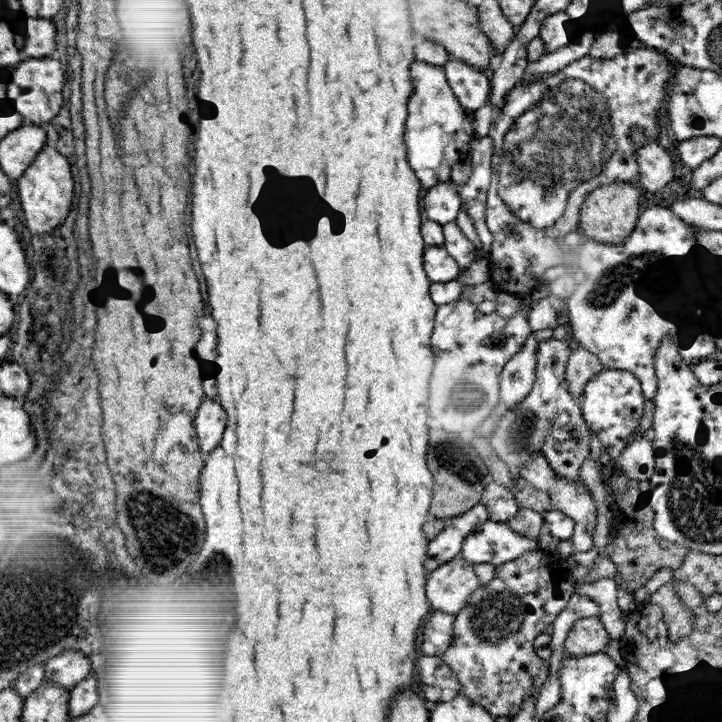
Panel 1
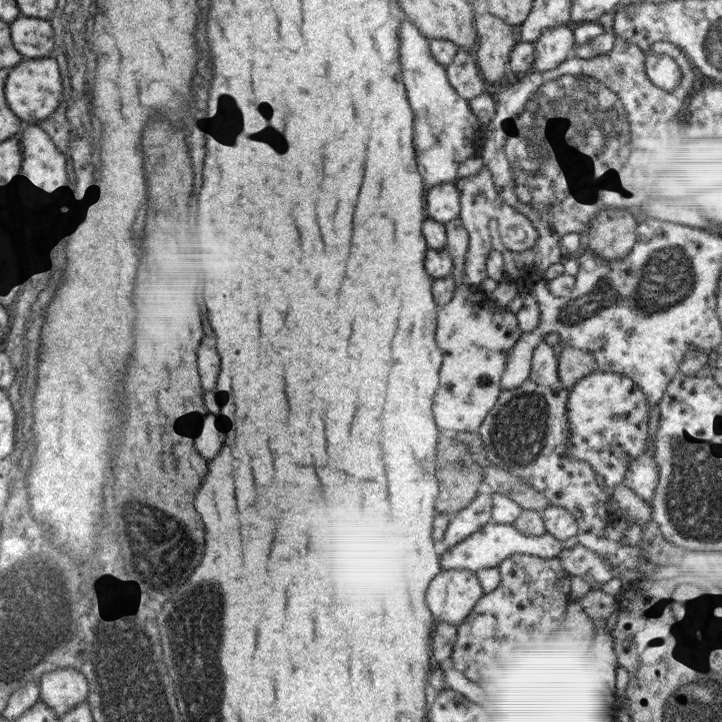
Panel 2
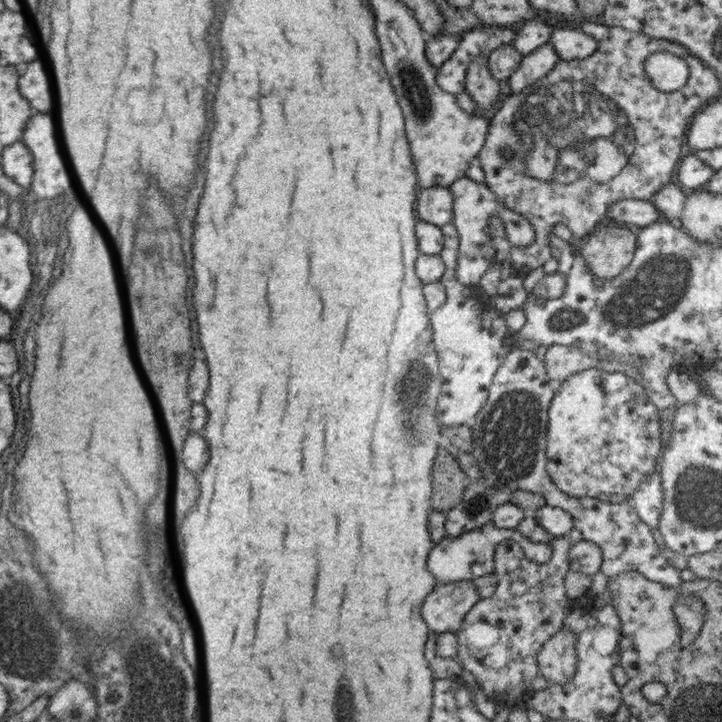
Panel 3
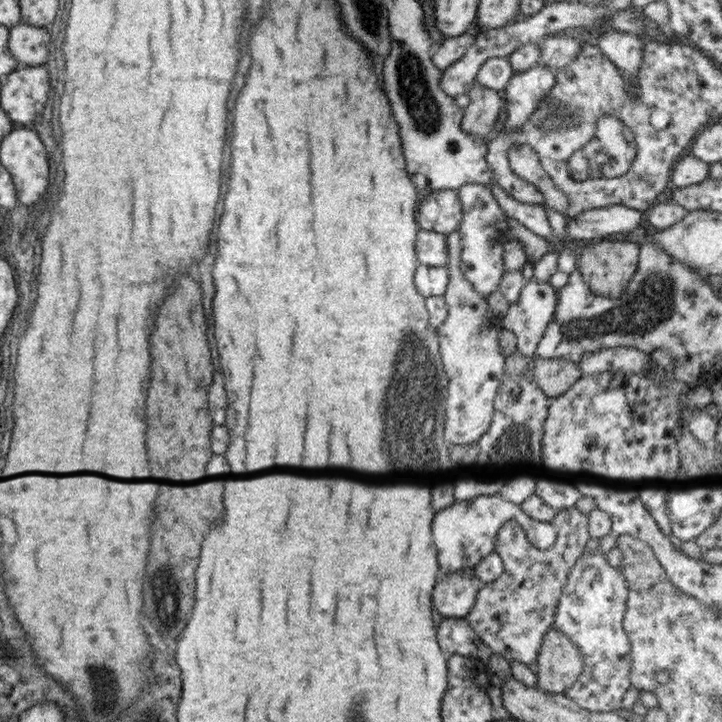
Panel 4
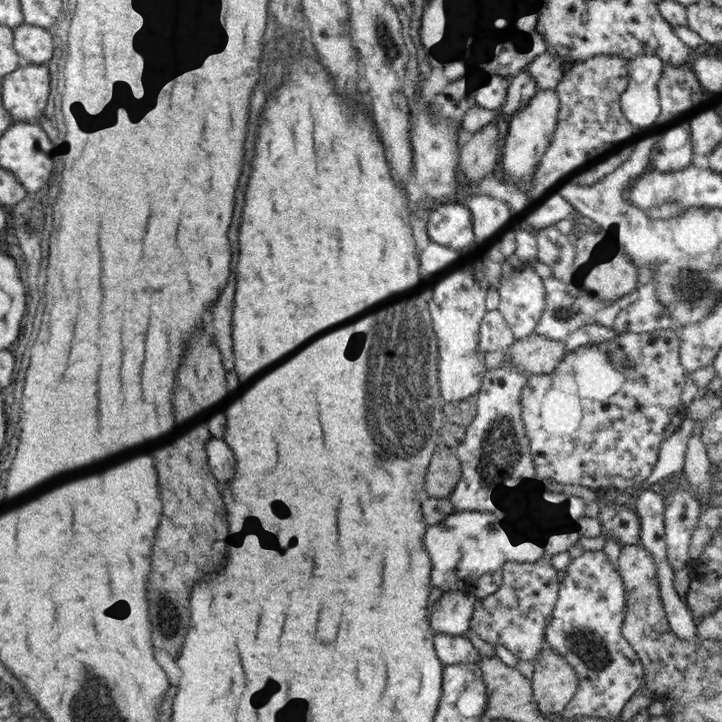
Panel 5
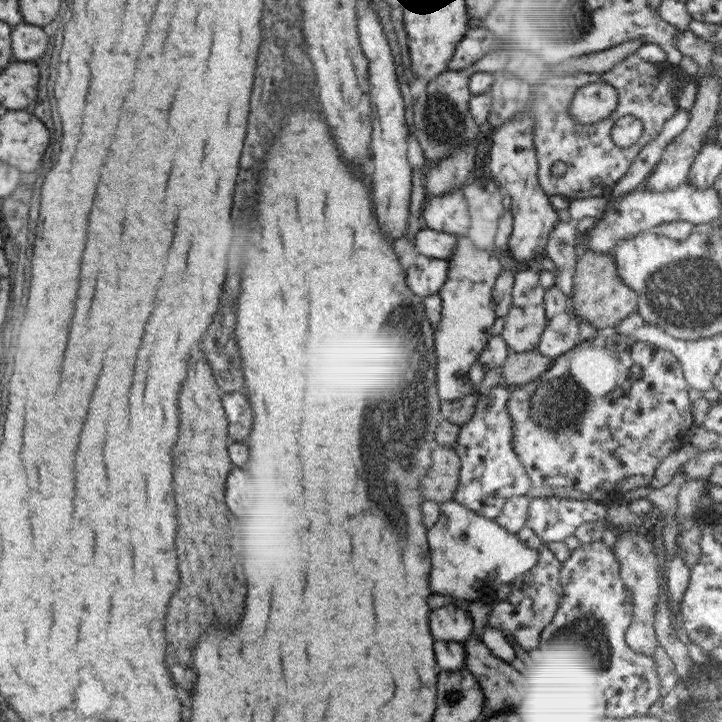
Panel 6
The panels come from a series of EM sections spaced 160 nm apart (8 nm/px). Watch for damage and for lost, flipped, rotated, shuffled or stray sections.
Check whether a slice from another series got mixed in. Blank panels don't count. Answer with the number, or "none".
none

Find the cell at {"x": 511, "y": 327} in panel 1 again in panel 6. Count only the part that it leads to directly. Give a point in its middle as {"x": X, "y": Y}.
{"x": 468, "y": 307}

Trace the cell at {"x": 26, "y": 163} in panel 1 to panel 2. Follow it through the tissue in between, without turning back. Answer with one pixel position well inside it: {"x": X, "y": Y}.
{"x": 8, "y": 161}

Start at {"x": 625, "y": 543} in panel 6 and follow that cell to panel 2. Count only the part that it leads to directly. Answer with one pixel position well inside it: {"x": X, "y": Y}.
{"x": 694, "y": 717}

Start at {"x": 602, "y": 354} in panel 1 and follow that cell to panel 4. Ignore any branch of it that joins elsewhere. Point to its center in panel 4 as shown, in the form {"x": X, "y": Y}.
{"x": 666, "y": 306}

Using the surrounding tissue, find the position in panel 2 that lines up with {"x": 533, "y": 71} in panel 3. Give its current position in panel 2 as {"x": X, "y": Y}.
{"x": 538, "y": 70}

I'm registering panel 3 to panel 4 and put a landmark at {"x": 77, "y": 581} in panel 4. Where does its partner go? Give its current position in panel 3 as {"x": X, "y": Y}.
{"x": 91, "y": 586}

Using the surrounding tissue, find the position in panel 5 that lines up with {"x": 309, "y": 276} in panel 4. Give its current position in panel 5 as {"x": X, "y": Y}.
{"x": 316, "y": 275}

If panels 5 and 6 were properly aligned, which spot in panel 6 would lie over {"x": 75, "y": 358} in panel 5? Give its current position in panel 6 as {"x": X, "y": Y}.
{"x": 63, "y": 338}

